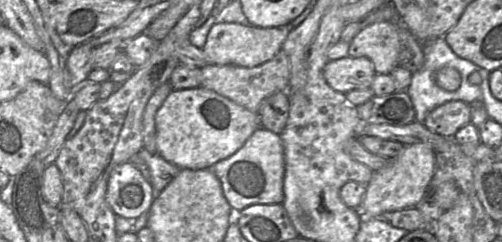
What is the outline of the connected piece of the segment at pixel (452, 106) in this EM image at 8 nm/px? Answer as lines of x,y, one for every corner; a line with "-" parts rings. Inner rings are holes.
457,100
446,102
432,110
422,124
436,134
453,138
468,123
471,123
469,104

